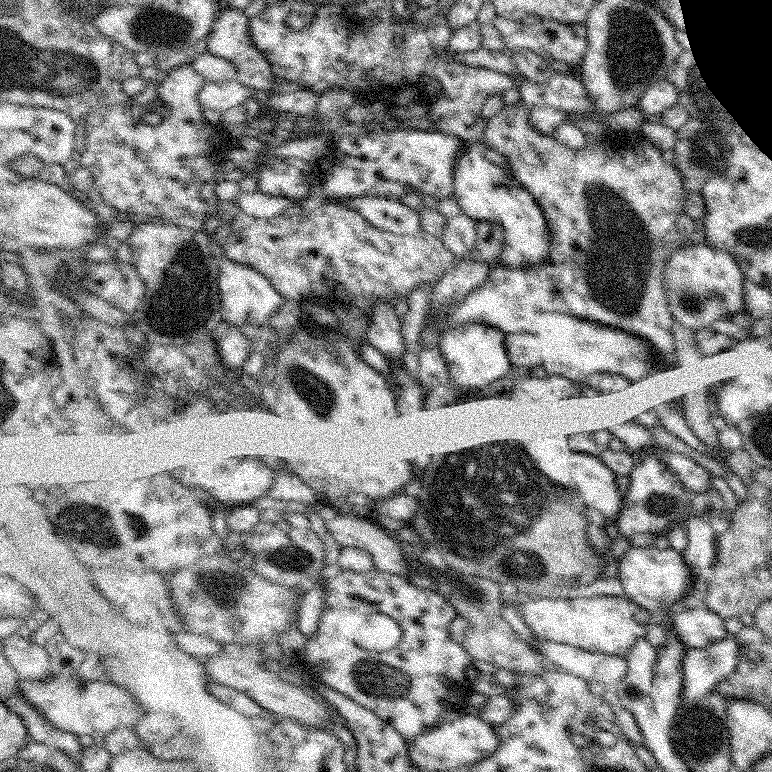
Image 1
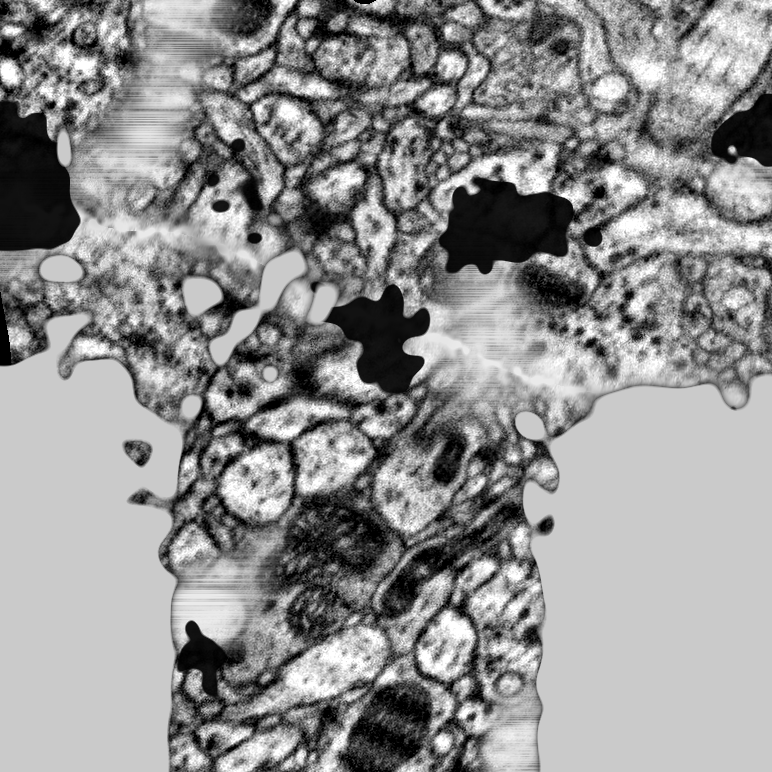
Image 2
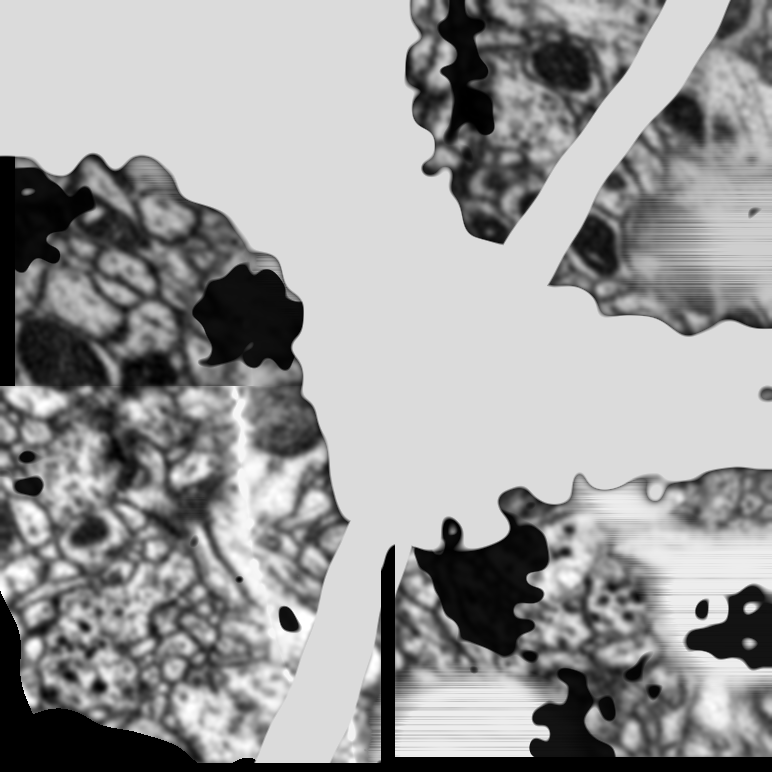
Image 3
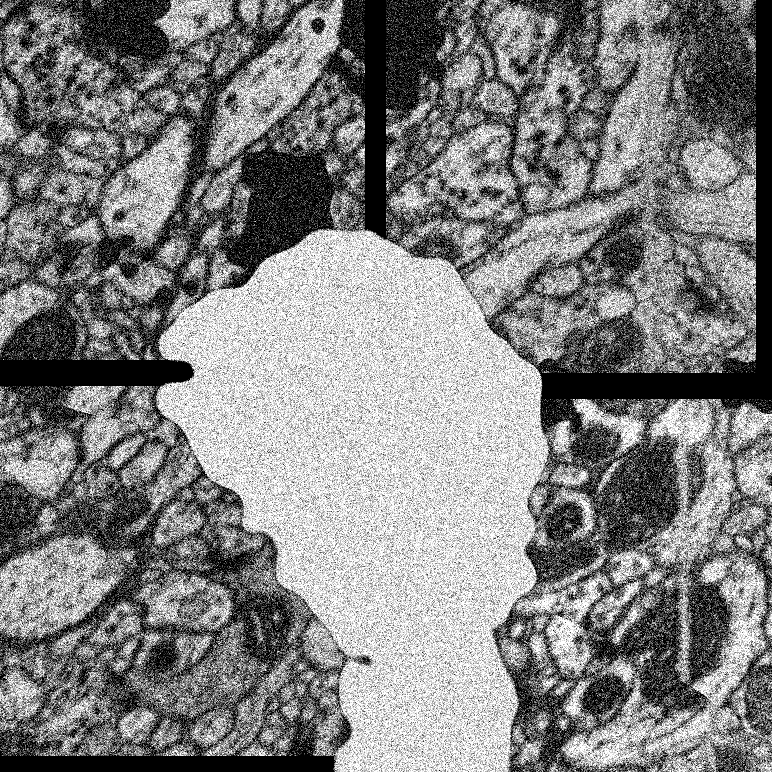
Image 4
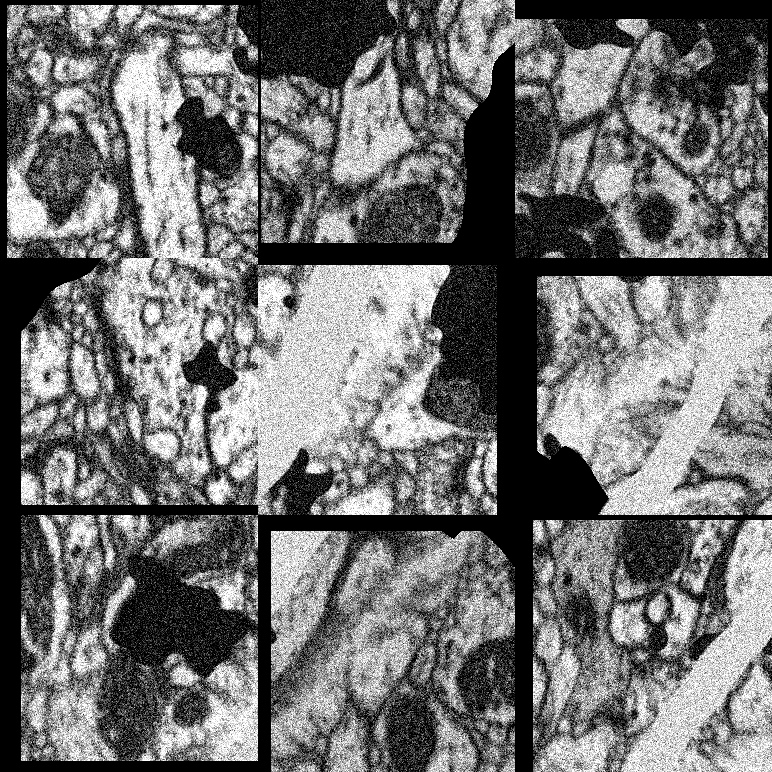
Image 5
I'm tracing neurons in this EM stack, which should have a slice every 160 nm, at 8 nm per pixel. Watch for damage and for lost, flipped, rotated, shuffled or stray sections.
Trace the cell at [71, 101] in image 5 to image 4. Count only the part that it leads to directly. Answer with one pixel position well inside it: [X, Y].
[172, 252]

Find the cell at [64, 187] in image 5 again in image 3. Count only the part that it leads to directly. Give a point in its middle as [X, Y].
[314, 502]

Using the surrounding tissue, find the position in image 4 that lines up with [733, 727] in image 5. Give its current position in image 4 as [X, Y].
[213, 504]

